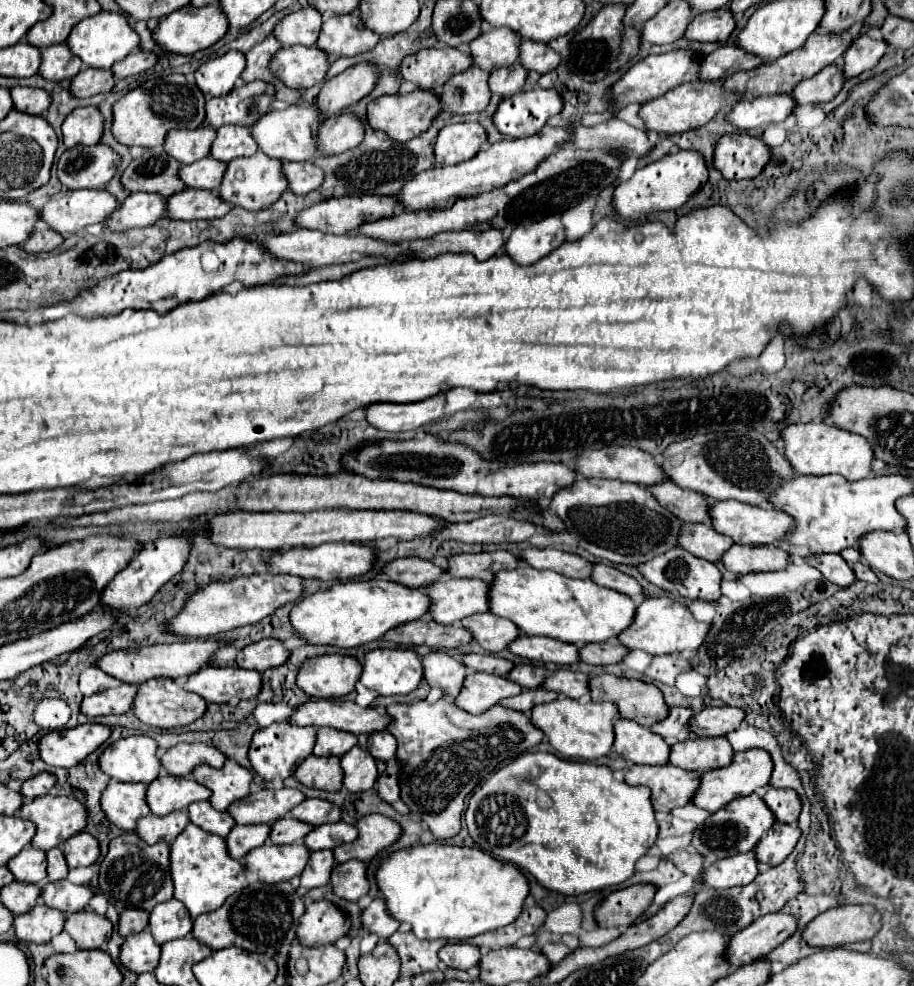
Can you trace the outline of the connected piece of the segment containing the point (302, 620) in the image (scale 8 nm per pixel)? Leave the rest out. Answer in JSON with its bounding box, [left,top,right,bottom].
[288,581,430,647]

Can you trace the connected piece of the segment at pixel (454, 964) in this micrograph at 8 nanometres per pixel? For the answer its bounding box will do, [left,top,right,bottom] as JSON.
[440,943,480,969]

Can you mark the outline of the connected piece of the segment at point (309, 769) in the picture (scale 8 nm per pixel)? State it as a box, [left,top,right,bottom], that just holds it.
[296,755,342,791]

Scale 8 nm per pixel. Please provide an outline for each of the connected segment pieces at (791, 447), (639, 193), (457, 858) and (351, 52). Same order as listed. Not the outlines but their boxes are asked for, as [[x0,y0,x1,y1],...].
[[780,421,874,481],[614,151,708,221],[376,845,528,941],[316,11,380,57]]

